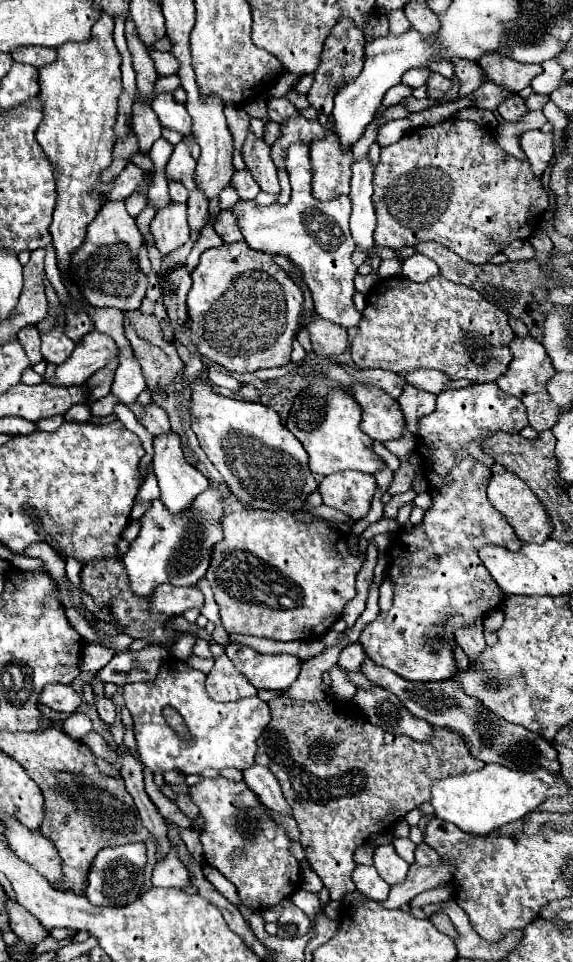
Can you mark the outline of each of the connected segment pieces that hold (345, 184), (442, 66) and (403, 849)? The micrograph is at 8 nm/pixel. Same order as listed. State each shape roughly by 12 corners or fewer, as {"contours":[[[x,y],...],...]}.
{"contours":[[[327,130],[313,142],[313,196],[349,194],[351,152]],[[431,60],[427,68],[445,78],[453,78],[453,64],[445,60]],[[393,838],[395,852],[413,862],[415,844],[409,838]]]}

